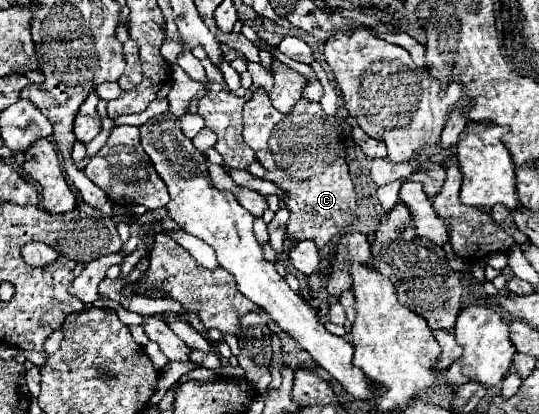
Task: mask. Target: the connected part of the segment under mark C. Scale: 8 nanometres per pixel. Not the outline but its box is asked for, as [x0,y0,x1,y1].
[244,89,356,249]

